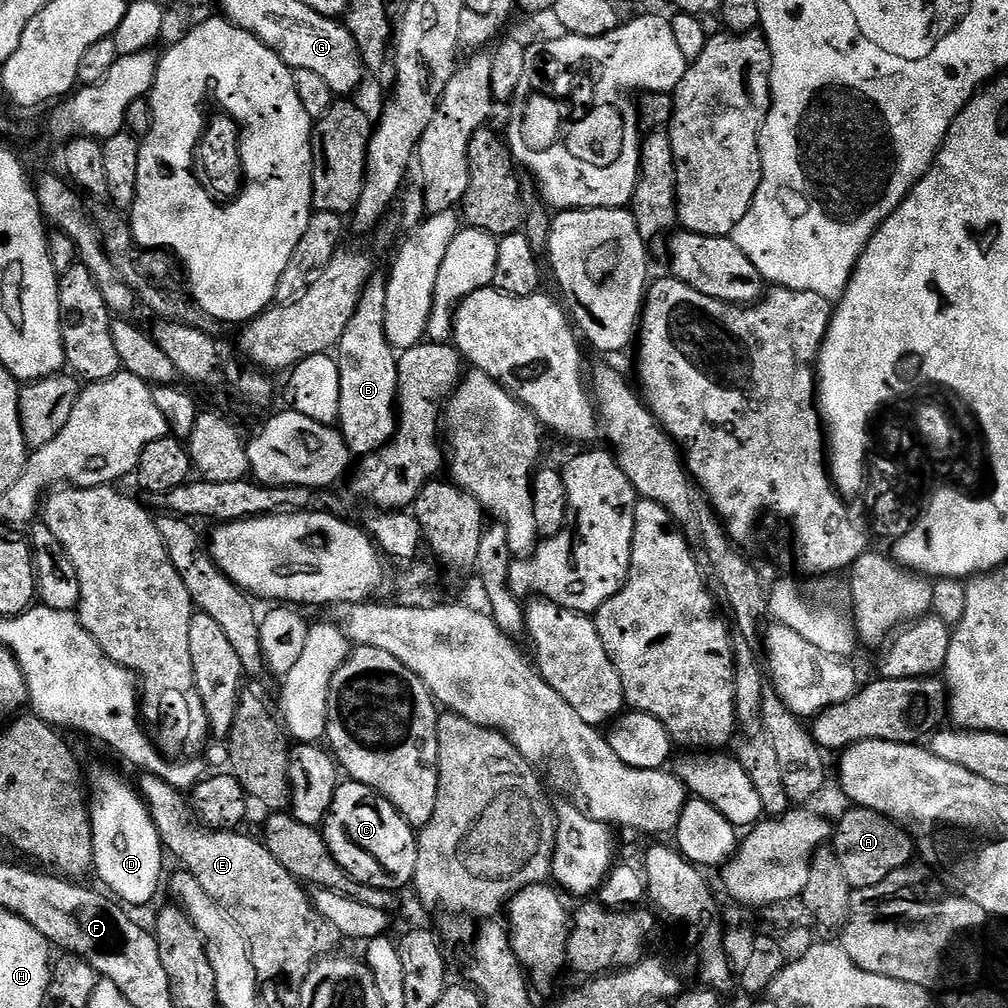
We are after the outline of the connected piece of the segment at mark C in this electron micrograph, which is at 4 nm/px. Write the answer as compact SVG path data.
M345 779L336 788L334 802L330 806L327 818L322 825L324 841L330 846L330 854L358 882L366 886L381 888L387 892L399 893L400 888L404 888L413 883L416 878L416 841L417 833L411 824L406 822L404 815L399 812L391 802L373 790L370 786L359 784L357 780Z

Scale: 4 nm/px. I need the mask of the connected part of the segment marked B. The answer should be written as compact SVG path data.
M373 274L369 278L354 310L354 318L350 318L350 326L346 326L346 334L342 334L334 356L341 374L338 429L351 455L356 458L379 452L391 442L396 433L398 353L390 346L390 338L386 338L387 285L383 275Z

